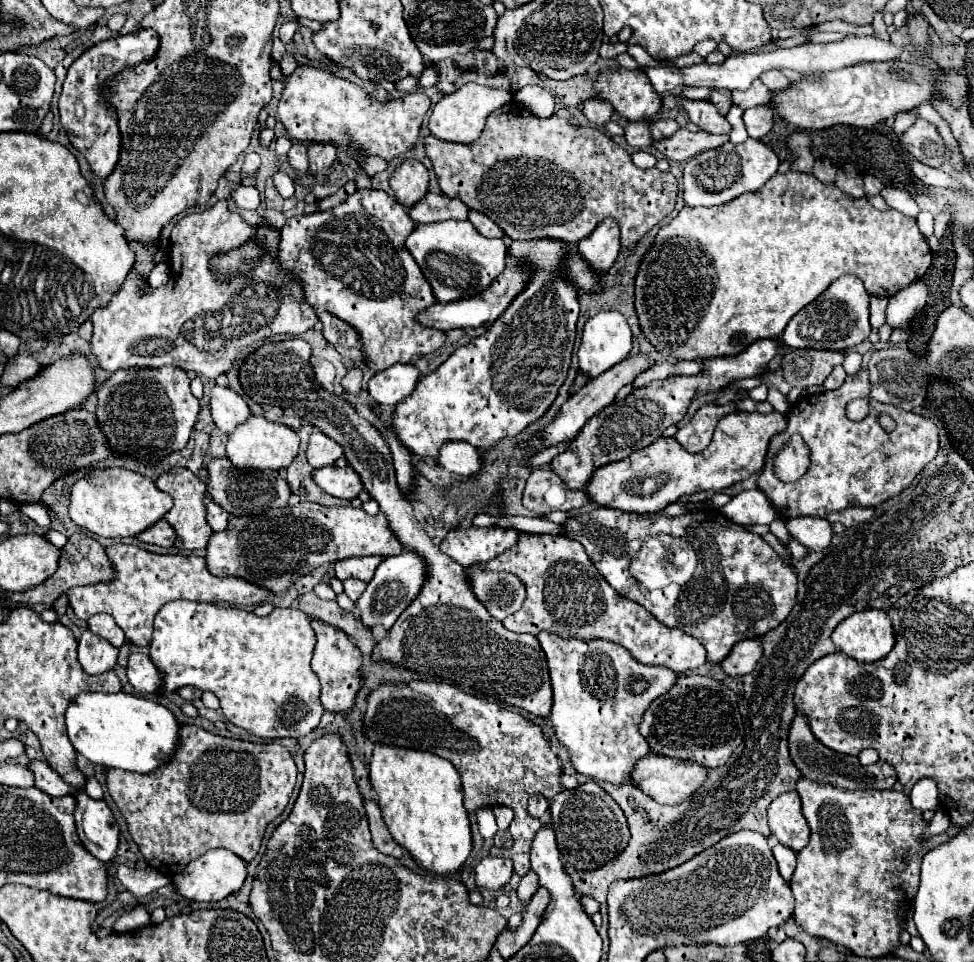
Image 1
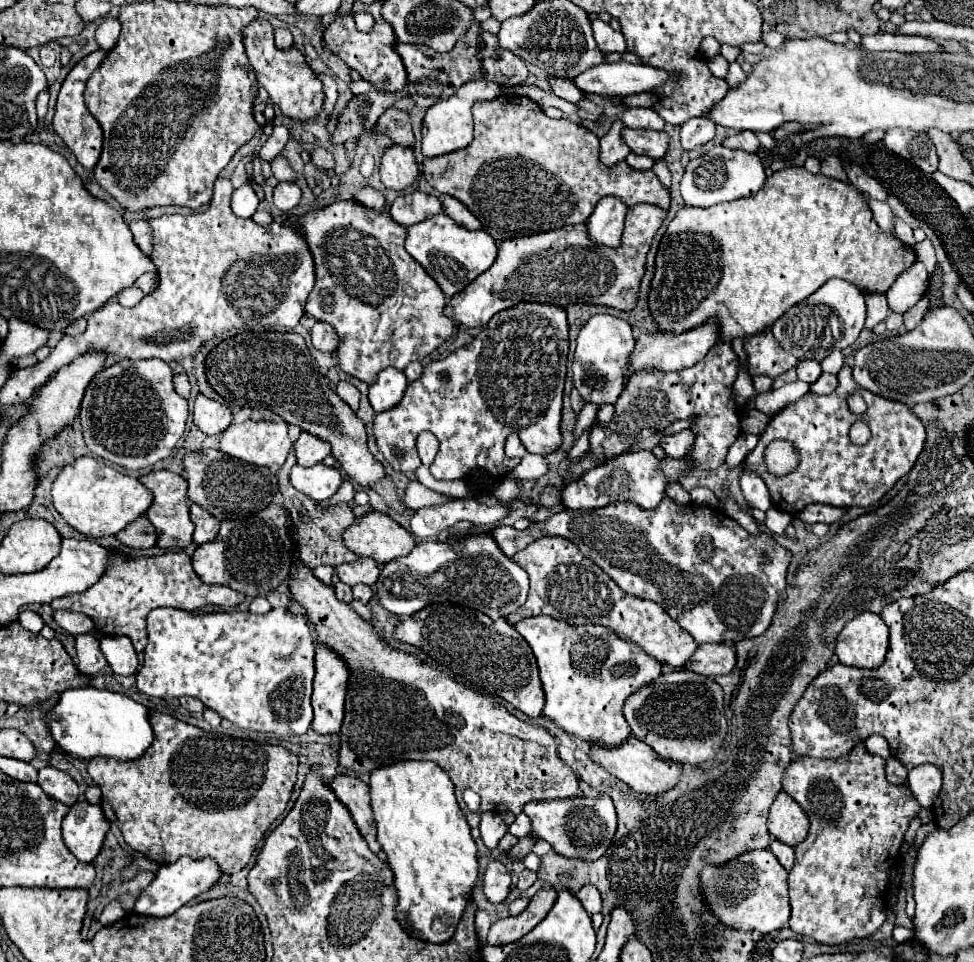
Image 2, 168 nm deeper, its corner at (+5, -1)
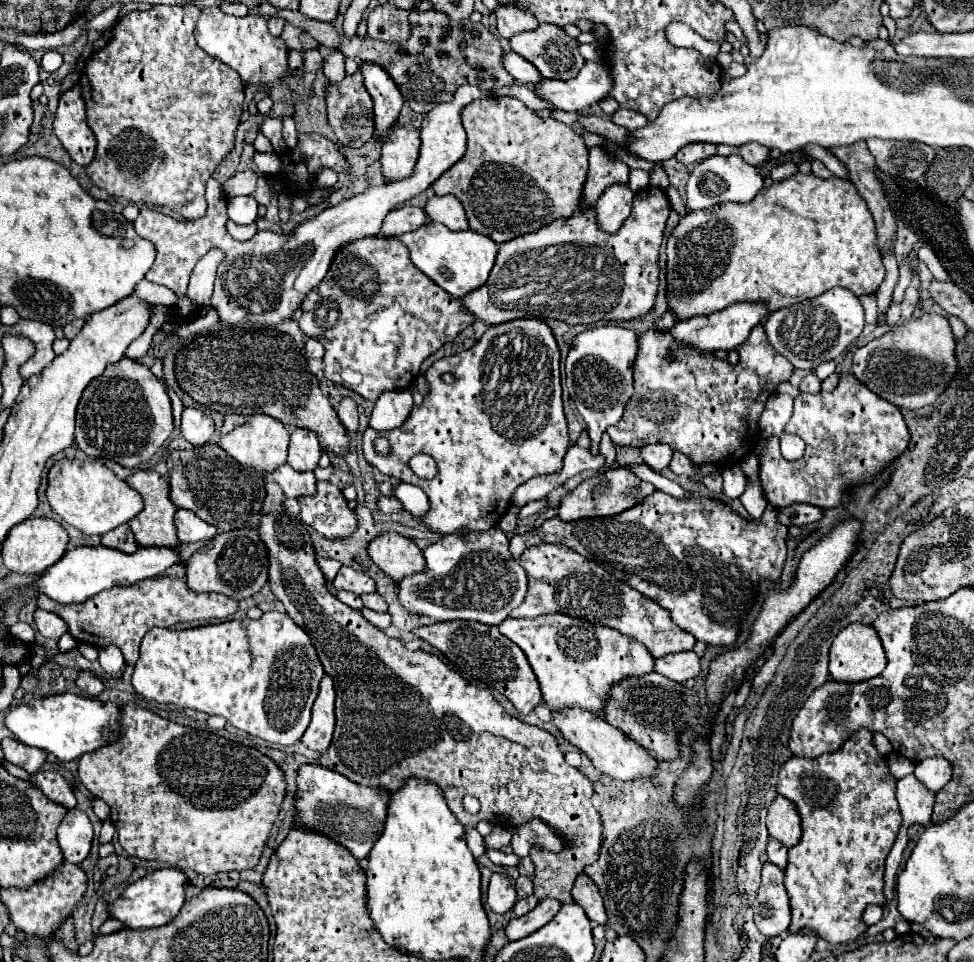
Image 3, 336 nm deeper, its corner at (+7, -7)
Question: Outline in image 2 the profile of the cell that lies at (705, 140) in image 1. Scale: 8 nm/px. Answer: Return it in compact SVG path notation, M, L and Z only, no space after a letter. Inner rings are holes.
M622 127L622 139L636 155L646 155L654 161L662 159L668 149L668 135L664 131L650 129L630 129Z

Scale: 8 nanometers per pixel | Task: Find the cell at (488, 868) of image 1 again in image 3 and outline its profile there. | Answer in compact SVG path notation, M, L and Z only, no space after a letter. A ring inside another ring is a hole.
M492 873L490 877L490 887L488 887L488 905L494 913L506 913L514 907L516 903L516 891L510 879L504 873Z

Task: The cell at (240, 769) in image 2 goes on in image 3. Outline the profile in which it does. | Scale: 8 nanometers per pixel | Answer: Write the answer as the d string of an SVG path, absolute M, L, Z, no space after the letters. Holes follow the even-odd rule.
M128 703L122 707L122 731L124 737L112 745L100 747L88 755L82 755L80 759L80 767L78 767L78 775L82 779L82 785L96 797L100 797L102 801L108 803L110 807L110 821L116 827L118 833L118 841L122 845L122 849L132 855L132 857L140 857L140 859L152 859L152 861L162 861L170 867L178 867L178 869L192 869L200 875L208 875L214 877L218 873L228 873L228 871L244 871L244 869L252 869L264 849L264 843L268 839L268 833L282 809L282 801L286 797L286 779L284 779L284 771L278 767L278 763L274 763L268 755L246 747L246 745L238 745L232 743L224 737L218 737L210 731L196 731L178 723L172 723L168 719L162 719L158 715L154 715L152 711L146 711L134 703Z

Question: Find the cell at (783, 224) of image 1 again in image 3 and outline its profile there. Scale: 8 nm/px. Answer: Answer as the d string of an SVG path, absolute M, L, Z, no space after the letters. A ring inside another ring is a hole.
M796 173L784 181L776 181L770 185L770 189L762 189L750 203L740 205L740 203L720 203L718 207L714 207L716 211L704 209L704 211L690 211L686 213L678 225L674 227L672 235L666 241L666 299L668 299L668 309L676 315L678 321L686 321L692 319L694 315L706 315L706 311L720 311L732 303L764 303L768 307L768 311L776 311L780 307L790 307L796 305L804 299L812 299L818 297L820 293L834 289L834 287L844 287L850 289L854 295L872 295L878 291L878 287L884 281L884 265L882 265L882 255L880 249L876 245L876 225L872 219L872 213L866 205L866 201L862 199L862 195L856 191L856 187L848 181L848 179L840 179L840 177L828 177L828 179L820 179L816 175L804 175L804 173Z

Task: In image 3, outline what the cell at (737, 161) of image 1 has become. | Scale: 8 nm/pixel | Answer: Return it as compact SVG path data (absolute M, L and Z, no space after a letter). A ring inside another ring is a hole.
M732 155L732 157L708 157L706 161L700 161L692 173L690 179L686 183L686 207L688 211L696 211L696 209L710 209L712 205L718 203L750 203L756 193L762 189L762 177L758 175L756 167L748 165L744 159Z

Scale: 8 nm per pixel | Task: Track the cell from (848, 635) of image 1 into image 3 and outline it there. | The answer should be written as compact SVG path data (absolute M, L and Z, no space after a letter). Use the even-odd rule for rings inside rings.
M852 623L834 637L830 647L830 677L832 679L846 681L846 683L866 681L880 675L884 667L886 667L886 655L882 649L882 641L872 625Z

